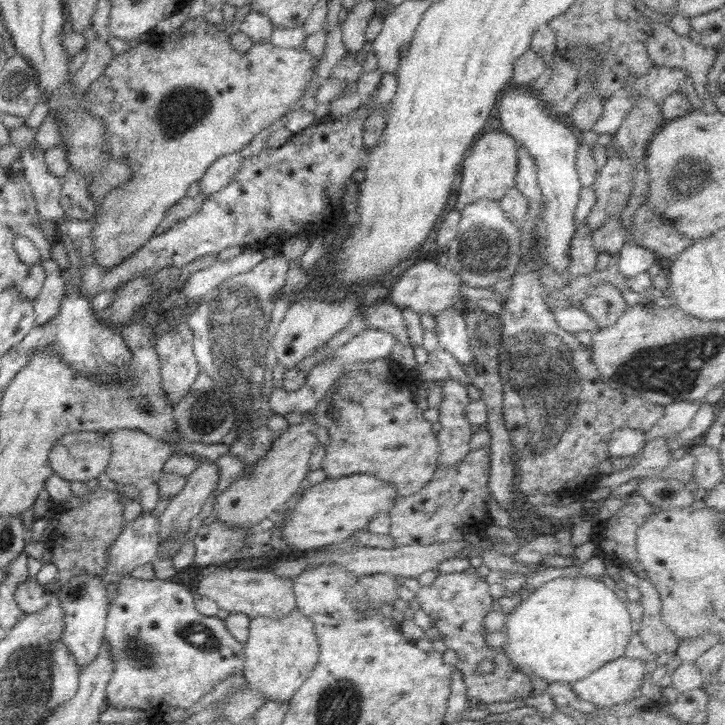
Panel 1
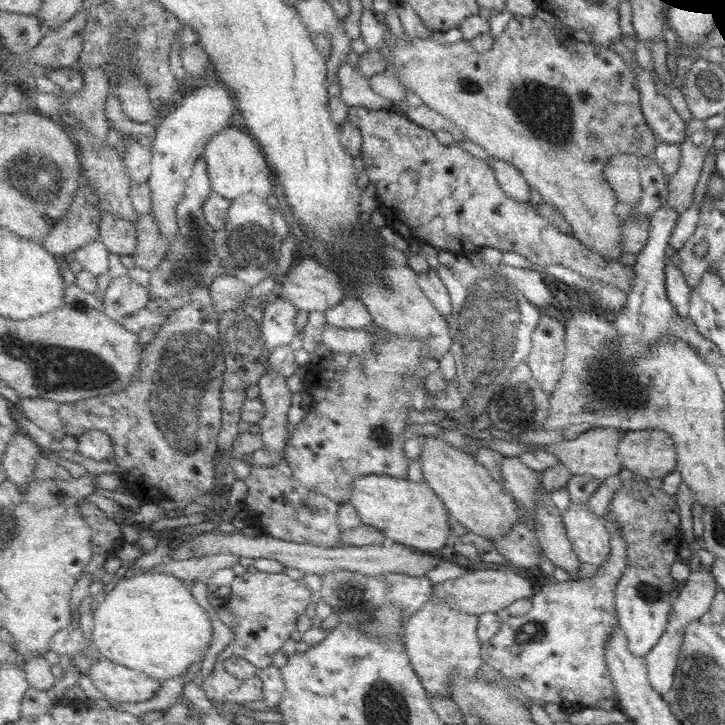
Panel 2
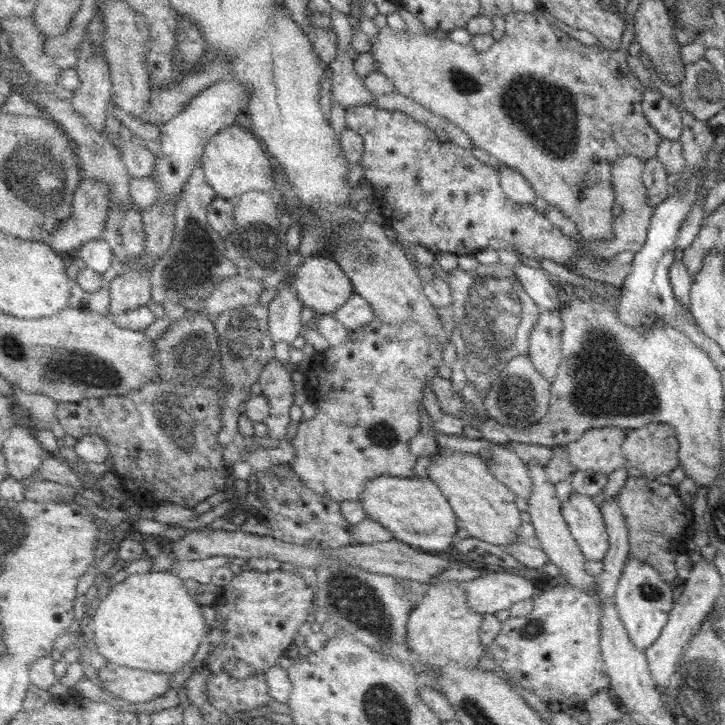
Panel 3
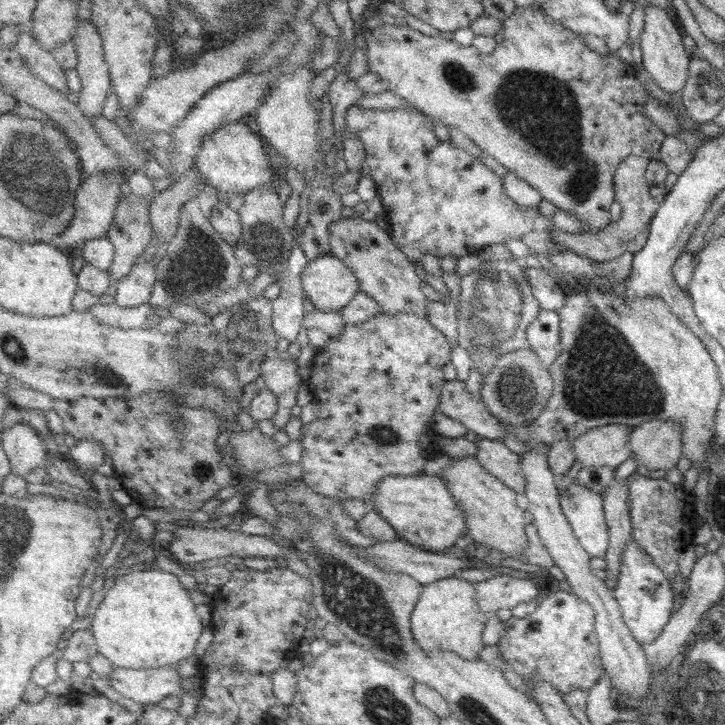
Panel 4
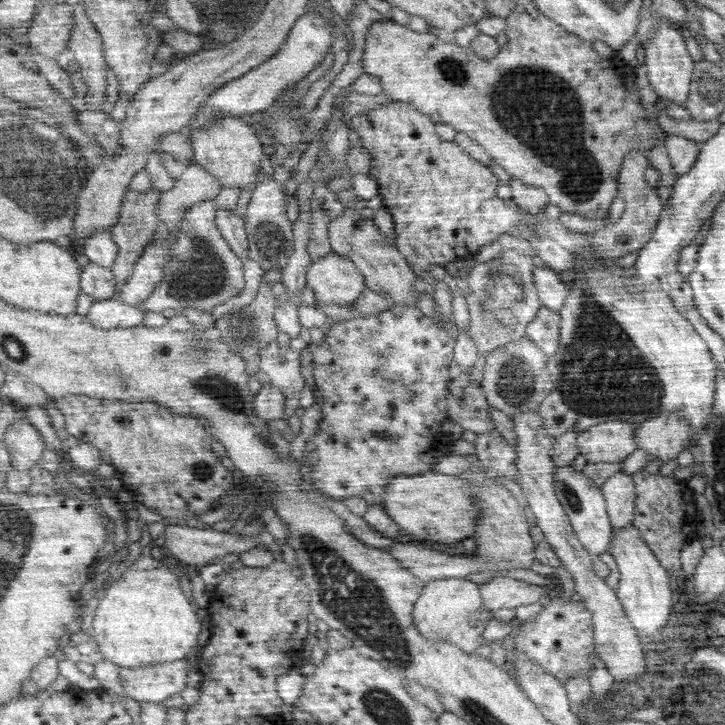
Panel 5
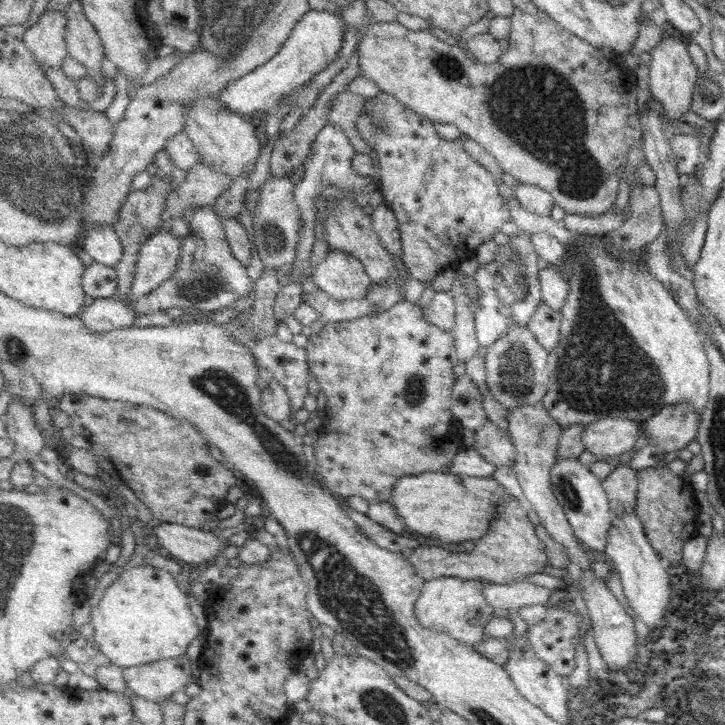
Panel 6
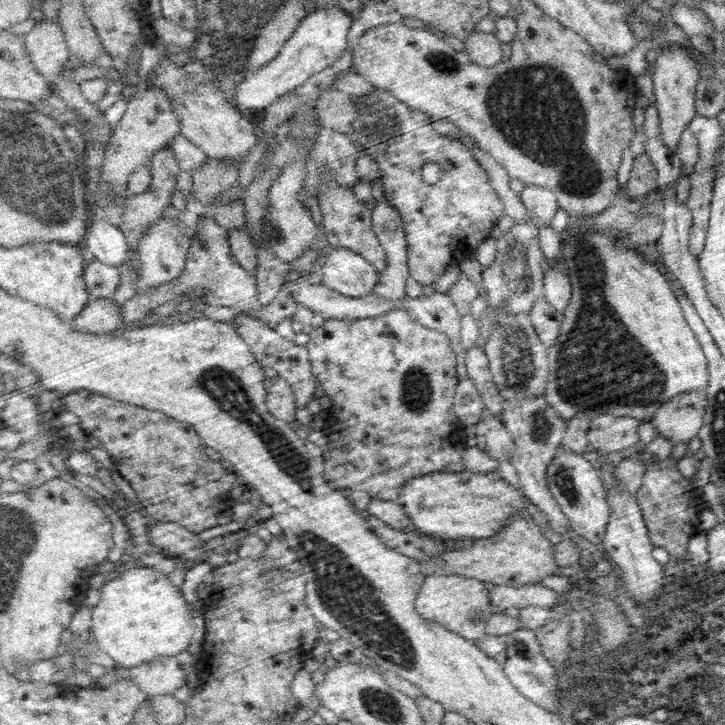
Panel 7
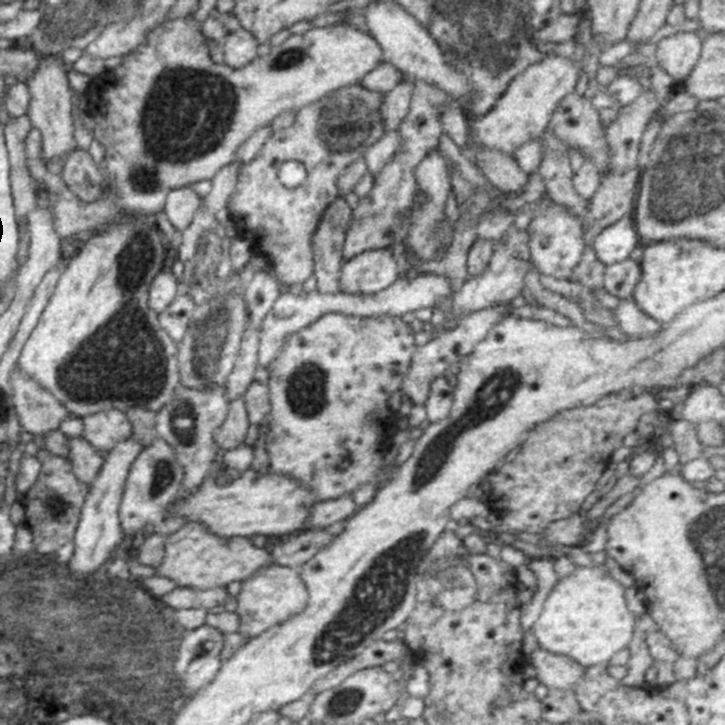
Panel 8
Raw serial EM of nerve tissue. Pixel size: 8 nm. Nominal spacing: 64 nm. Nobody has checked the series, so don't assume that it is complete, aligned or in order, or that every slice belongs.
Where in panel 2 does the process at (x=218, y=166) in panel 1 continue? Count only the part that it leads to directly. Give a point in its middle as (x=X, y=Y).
(x=512, y=179)

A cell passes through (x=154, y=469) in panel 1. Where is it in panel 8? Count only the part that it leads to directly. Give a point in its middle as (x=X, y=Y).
(x=102, y=431)

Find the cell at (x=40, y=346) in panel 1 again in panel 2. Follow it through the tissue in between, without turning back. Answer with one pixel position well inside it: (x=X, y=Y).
(x=647, y=316)

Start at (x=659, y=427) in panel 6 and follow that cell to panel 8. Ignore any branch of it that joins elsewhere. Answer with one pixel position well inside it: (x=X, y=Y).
(x=39, y=413)

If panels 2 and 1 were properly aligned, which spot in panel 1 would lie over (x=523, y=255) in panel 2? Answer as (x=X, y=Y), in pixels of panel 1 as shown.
(x=201, y=255)

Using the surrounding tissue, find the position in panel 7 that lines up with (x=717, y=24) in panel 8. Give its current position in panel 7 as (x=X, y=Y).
(x=7, y=24)

